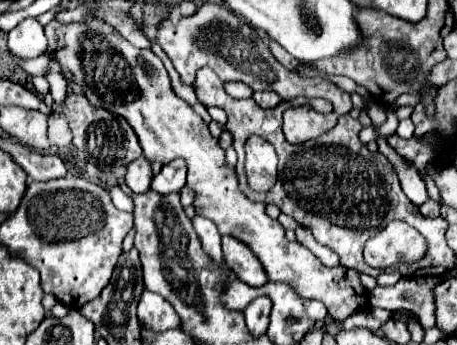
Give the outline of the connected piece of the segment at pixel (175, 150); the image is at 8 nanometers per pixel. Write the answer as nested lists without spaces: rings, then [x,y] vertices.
[[[95,16],[85,22],[71,22],[71,24],[61,24],[61,22],[53,20],[45,26],[45,36],[47,36],[49,48],[53,50],[53,56],[59,60],[61,68],[71,74],[73,88],[81,90],[87,96],[91,106],[105,108],[105,110],[111,110],[111,112],[117,112],[119,116],[123,116],[135,130],[139,142],[141,142],[141,148],[143,148],[143,156],[149,162],[169,164],[175,158],[183,158],[187,162],[187,184],[185,186],[189,186],[195,192],[195,200],[193,200],[195,212],[199,216],[213,220],[223,236],[233,236],[233,238],[245,242],[251,248],[251,252],[259,258],[259,262],[263,264],[271,282],[285,282],[297,292],[297,296],[301,296],[305,300],[323,302],[333,320],[345,320],[351,314],[361,312],[369,306],[369,292],[361,286],[357,270],[347,268],[347,266],[333,266],[333,268],[323,266],[319,262],[319,258],[315,258],[315,254],[309,252],[305,246],[301,246],[297,242],[287,242],[283,226],[265,214],[265,204],[251,202],[239,192],[235,172],[233,172],[233,168],[227,166],[225,152],[219,148],[217,138],[213,138],[209,134],[207,124],[201,120],[201,116],[173,92],[171,78],[169,78],[163,62],[151,50],[135,48],[111,24],[107,24],[105,20],[95,20]]]

